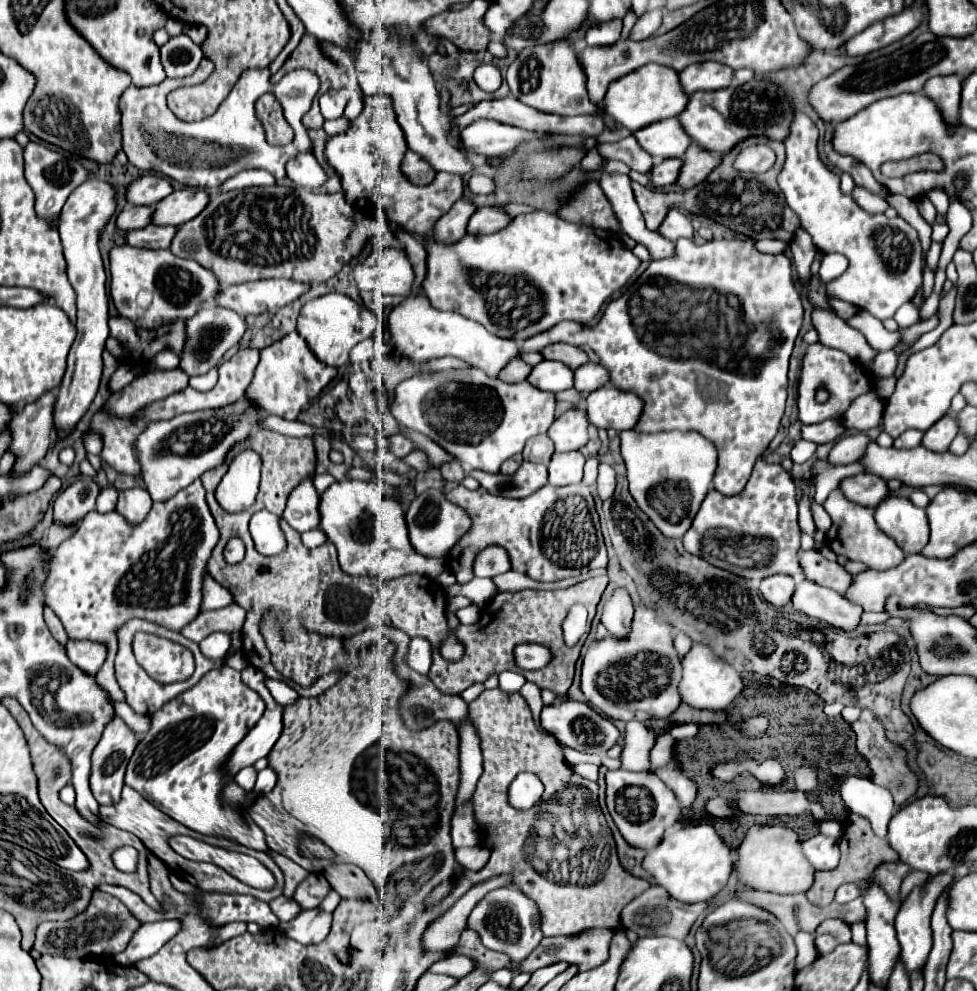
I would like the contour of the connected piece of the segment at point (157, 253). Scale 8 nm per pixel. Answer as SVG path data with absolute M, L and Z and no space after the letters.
M121 245L113 247L111 255L111 297L119 313L135 323L135 327L141 329L159 329L163 325L169 325L177 321L179 317L191 319L203 303L215 305L217 295L221 293L221 283L217 281L215 273L201 267L193 259L181 259L173 255L169 249L141 249L141 247L131 247L131 245Z

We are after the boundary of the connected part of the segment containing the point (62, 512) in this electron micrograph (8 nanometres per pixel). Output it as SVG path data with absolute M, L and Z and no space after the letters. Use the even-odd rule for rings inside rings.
M81 477L71 487L63 489L53 501L53 521L59 525L75 525L95 509L99 487L93 479Z

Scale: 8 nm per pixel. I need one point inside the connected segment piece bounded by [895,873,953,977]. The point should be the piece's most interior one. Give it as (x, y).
(913, 930)

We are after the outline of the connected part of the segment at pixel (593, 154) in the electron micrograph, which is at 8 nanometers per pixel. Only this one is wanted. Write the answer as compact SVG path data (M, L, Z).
M593 147L593 149L589 149L589 153L583 157L581 169L583 169L583 171L597 171L599 167L601 167L601 155L599 155L597 147Z

